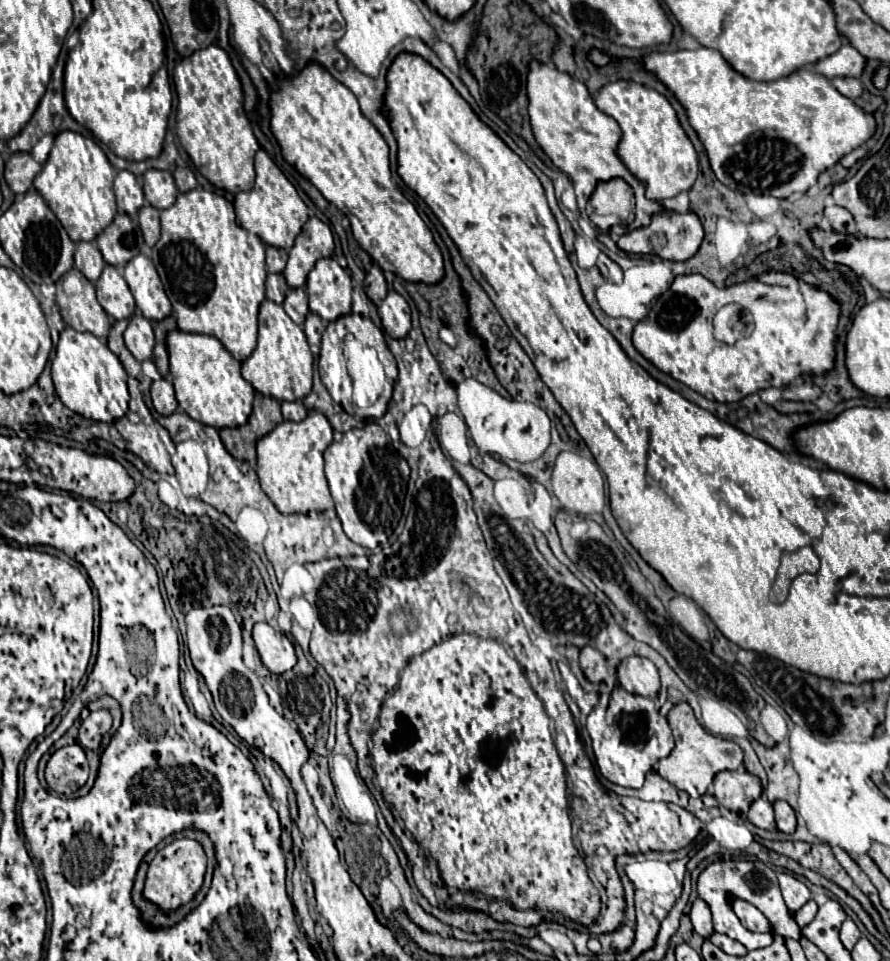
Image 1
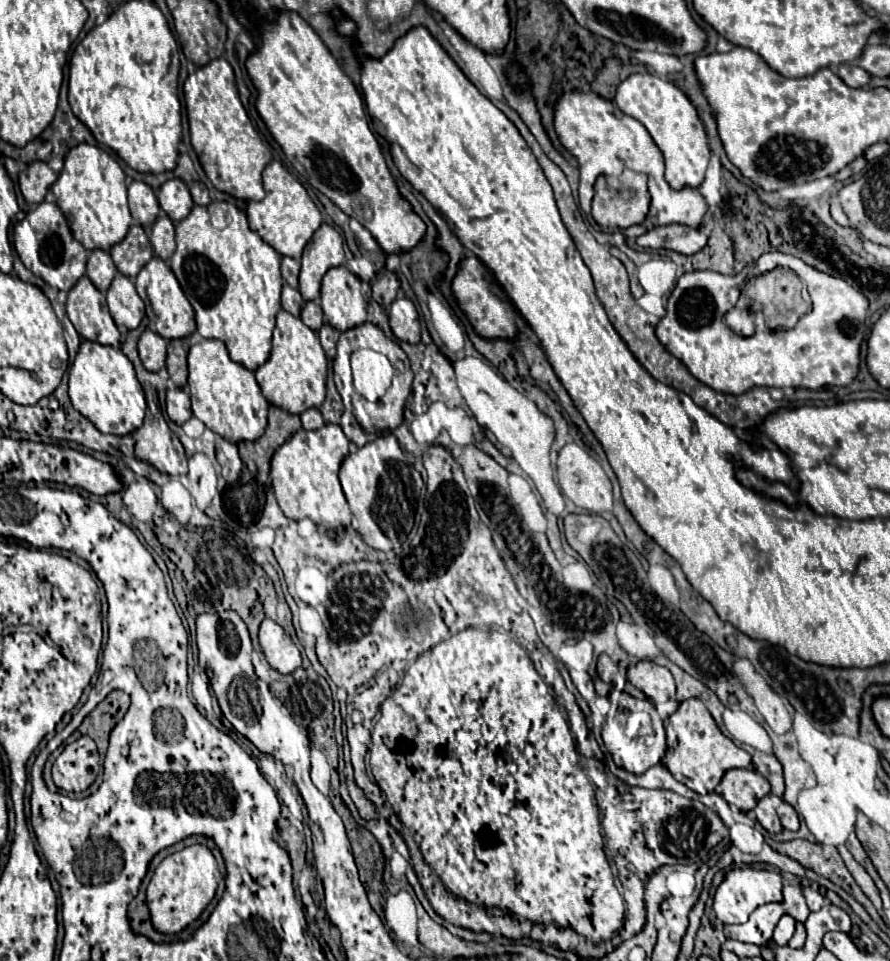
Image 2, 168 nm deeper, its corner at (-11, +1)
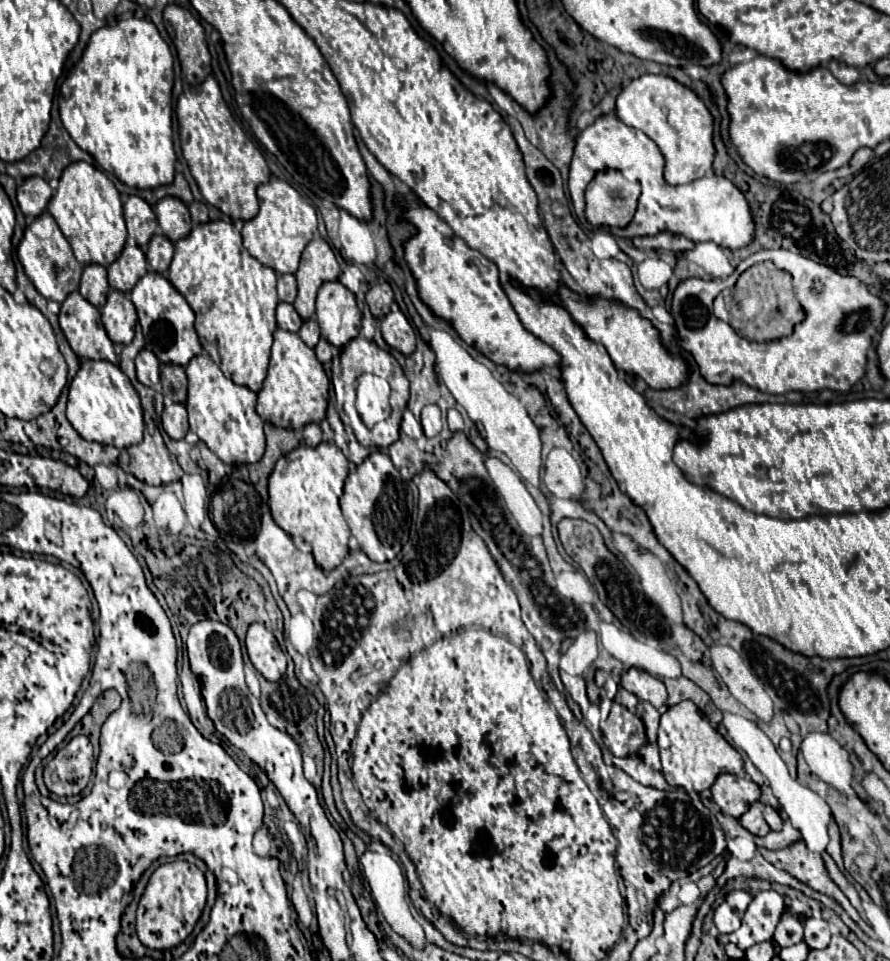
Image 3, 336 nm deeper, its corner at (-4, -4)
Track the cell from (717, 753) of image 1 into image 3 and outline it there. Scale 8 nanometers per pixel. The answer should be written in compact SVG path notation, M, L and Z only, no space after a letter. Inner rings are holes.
M682 701L666 709L660 719L658 747L666 781L674 787L684 787L686 791L700 793L704 789L710 789L718 775L738 775L744 769L740 753L710 725L708 717L692 701Z

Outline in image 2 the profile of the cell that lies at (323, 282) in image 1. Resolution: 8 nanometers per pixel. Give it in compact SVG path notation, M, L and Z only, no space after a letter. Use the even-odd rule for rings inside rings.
M347 266L331 268L323 276L319 302L325 320L341 332L367 320L367 302L361 294L361 280Z

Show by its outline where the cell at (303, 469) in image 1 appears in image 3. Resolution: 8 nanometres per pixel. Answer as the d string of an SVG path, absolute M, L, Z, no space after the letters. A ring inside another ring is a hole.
M320 443L318 447L296 447L294 451L278 459L270 475L268 505L274 521L292 537L300 537L312 545L312 555L322 571L336 569L348 553L350 529L338 505L346 477L348 459L332 443Z

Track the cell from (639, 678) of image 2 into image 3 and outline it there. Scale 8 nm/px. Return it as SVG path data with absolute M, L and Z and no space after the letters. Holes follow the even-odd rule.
M628 669L621 676L620 686L626 691L634 693L638 699L652 703L656 709L660 709L662 705L666 705L666 687L658 677L652 677L650 673L642 671L642 669Z

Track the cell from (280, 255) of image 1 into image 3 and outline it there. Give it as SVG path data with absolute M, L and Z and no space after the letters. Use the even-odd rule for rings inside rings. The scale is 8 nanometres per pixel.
M278 275L278 297L284 303L292 303L296 299L296 277L294 275Z

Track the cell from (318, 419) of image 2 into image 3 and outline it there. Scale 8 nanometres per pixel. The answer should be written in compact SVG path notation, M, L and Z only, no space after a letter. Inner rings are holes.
M316 423L306 425L304 431L302 431L302 435L304 435L304 443L306 443L308 447L316 447L316 445L322 443L322 429L320 429Z

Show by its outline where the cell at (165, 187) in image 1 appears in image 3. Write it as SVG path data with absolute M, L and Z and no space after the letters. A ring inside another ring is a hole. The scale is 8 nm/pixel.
M164 197L162 201L158 201L156 217L158 217L158 225L162 229L162 235L170 237L172 243L186 237L186 233L190 233L190 229L192 229L192 219L190 219L188 207L186 207L186 203L182 203L176 197Z

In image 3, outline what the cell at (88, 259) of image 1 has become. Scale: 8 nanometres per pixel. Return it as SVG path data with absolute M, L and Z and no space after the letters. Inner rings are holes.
M88 265L88 267L84 267L78 291L94 307L102 307L106 303L106 293L110 293L106 267L102 267L102 265Z

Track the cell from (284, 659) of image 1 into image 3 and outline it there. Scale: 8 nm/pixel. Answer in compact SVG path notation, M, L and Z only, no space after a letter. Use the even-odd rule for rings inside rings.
M252 623L246 633L246 651L252 665L268 681L278 681L286 671L286 655L276 637L260 623Z

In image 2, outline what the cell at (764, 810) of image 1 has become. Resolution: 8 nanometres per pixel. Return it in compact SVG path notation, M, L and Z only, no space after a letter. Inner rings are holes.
M765 796L757 802L755 806L755 816L757 816L757 822L771 834L777 834L783 830L781 822L779 822L779 816L773 808L773 802L771 802L771 796Z

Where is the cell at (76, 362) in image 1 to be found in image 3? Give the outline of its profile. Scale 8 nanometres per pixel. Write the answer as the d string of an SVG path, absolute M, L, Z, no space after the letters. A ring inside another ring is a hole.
M108 361L80 363L80 371L70 383L66 417L72 427L80 433L80 437L100 445L114 445L118 449L124 449L140 443L144 435L140 397L132 387L130 379L122 373L122 369Z

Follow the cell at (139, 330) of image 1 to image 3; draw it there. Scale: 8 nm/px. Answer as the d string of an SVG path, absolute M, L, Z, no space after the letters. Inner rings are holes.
M148 349L140 351L140 355L136 357L136 373L138 373L138 381L146 387L152 387L160 381L160 361L152 351Z

